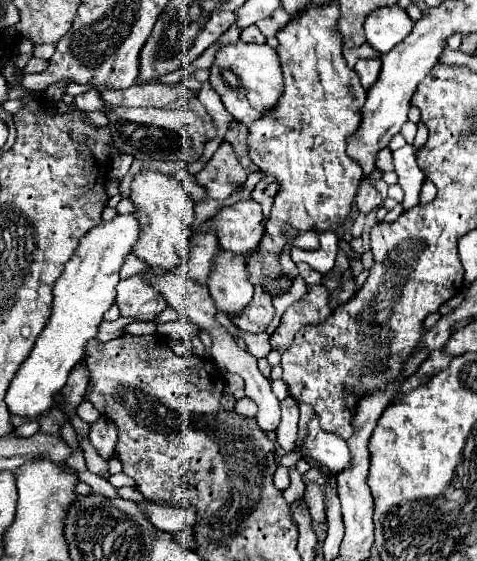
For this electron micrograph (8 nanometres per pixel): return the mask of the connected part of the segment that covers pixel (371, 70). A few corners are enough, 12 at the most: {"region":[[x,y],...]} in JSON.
{"region":[[360,58],[354,70],[368,90],[380,74],[380,58]]}

